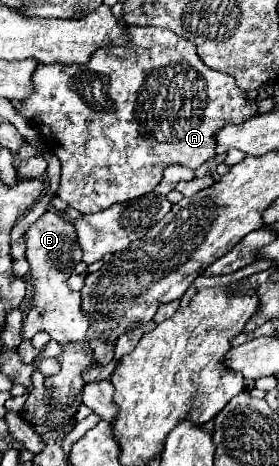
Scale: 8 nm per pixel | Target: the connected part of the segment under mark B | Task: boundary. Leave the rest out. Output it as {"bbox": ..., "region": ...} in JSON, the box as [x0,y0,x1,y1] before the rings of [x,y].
{"bbox":[23,211,89,345],"region":[[[45,211],[27,231],[25,231],[25,253],[31,265],[31,281],[33,281],[33,309],[23,321],[23,339],[31,339],[37,331],[47,331],[51,339],[61,345],[77,343],[87,345],[87,329],[89,321],[83,317],[81,309],[81,293],[71,291],[65,281],[69,279],[73,267],[81,261],[79,243],[75,241],[75,227],[71,221],[59,217],[53,211]]]}

